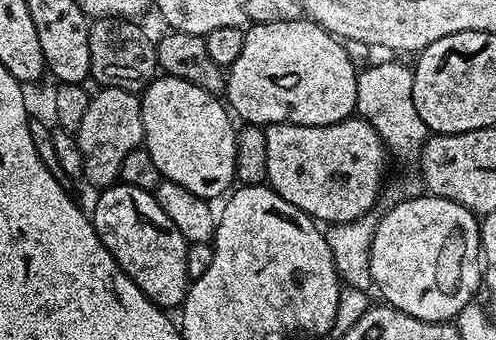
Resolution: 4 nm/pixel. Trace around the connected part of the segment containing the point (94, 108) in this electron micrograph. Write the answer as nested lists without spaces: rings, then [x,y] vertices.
[[[100,87],[89,98],[82,125],[74,134],[78,149],[82,149],[84,162],[83,178],[89,179],[96,189],[111,187],[117,182],[122,169],[122,161],[131,151],[137,150],[144,142],[142,117],[140,116],[140,95],[123,91],[117,87]]]

